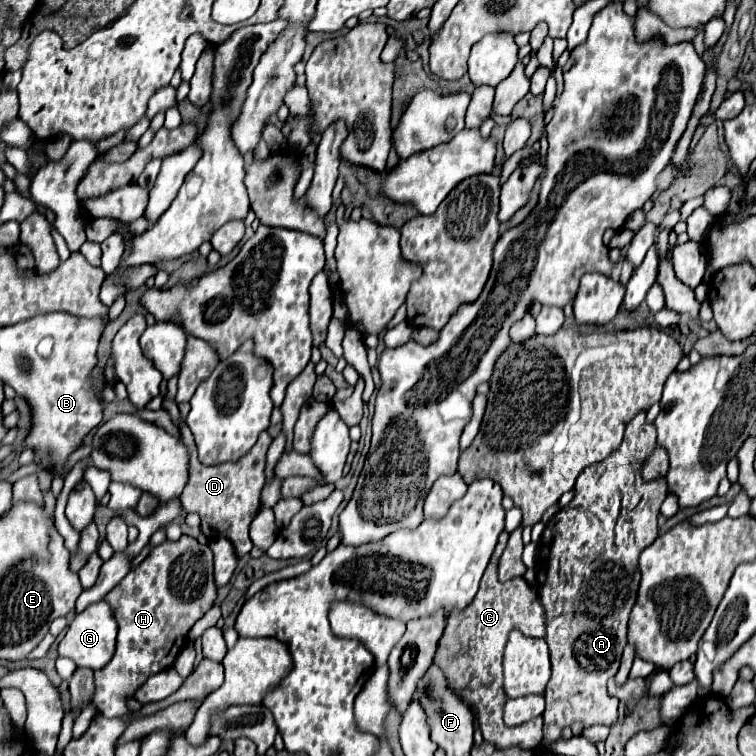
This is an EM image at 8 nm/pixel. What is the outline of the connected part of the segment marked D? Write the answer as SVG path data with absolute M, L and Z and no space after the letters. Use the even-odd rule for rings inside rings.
M180 420L178 424L180 438L190 450L190 480L180 494L182 506L186 512L196 512L202 518L202 534L204 536L224 536L232 542L234 550L238 556L244 556L252 550L252 542L248 538L248 528L254 516L260 510L260 492L264 488L266 476L264 476L264 466L266 466L266 452L272 442L268 432L262 432L258 442L252 446L248 456L242 456L238 462L224 462L216 466L204 466L198 456L196 456L196 446L192 440L190 428Z

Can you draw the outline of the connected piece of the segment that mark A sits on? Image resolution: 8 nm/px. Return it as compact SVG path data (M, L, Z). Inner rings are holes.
M638 412L624 430L624 440L604 464L588 466L576 480L576 496L568 506L564 506L546 526L544 540L536 558L536 578L538 578L538 596L546 608L546 644L550 650L552 676L544 690L546 710L544 718L544 744L562 738L564 728L570 728L572 734L582 734L582 730L592 724L606 724L618 720L618 700L610 698L606 692L606 682L618 672L620 656L626 646L626 628L632 606L636 604L638 592L638 558L640 552L652 544L658 536L656 520L660 506L666 498L666 480L644 482L640 476L644 460L652 454L656 446L656 428L652 422L646 422L646 412ZM632 496L632 510L626 512L608 512L608 508L624 508L626 500Z

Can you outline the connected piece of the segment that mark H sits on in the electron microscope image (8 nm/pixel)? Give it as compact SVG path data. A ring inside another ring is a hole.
M182 536L178 542L166 540L156 546L140 566L130 570L124 580L106 594L104 602L112 608L118 622L118 638L112 660L94 672L96 692L92 702L102 716L128 720L132 710L126 700L134 696L148 676L172 666L172 658L176 660L176 654L186 644L190 628L216 602L218 588L212 570L212 550L196 538Z

